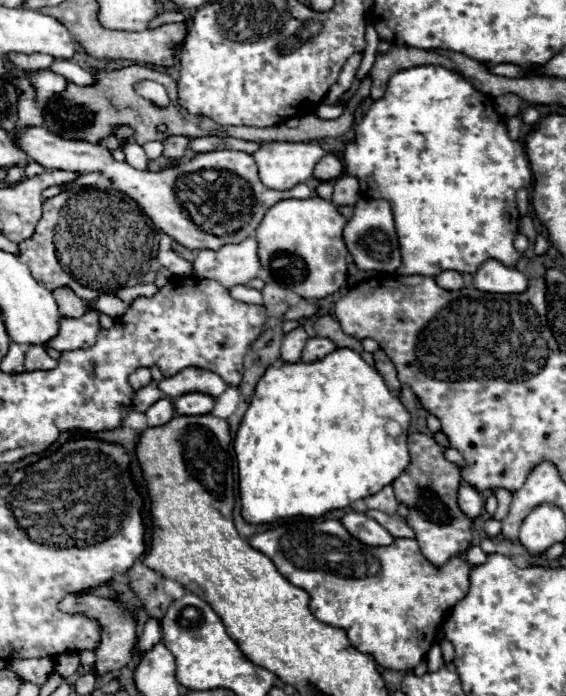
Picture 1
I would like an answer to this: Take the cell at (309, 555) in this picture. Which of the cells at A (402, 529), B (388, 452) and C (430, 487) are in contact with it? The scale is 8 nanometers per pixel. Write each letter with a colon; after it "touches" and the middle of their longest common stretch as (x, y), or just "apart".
A: touches (405, 537)
B: touches (302, 516)
C: touches (427, 559)

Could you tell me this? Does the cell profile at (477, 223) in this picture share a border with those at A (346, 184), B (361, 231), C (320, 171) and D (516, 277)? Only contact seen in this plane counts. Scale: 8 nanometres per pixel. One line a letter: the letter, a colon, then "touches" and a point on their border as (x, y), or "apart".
A: touches (358, 181)
B: touches (394, 225)
C: touches (343, 163)
D: touches (495, 259)

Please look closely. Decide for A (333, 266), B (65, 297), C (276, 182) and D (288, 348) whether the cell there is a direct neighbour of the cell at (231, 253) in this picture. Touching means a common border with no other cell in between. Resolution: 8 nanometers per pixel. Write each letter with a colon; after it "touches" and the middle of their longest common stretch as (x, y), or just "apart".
A: touches (259, 259)
B: apart
C: apart
D: apart

